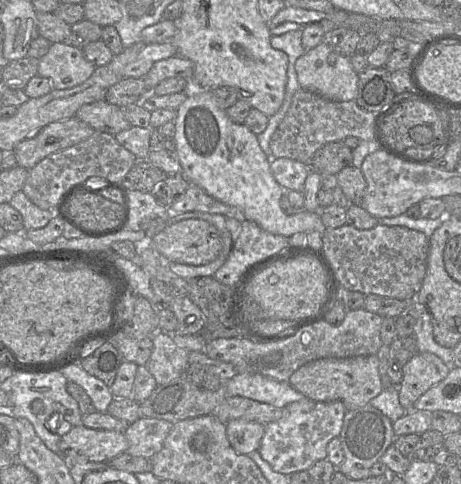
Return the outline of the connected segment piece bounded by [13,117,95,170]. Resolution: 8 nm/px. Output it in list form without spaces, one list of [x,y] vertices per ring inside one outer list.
[[[76,117],[51,123],[15,146],[17,166],[30,170],[47,156],[87,140],[94,132]]]

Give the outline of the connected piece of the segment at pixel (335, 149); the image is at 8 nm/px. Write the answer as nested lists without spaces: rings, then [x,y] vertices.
[[[342,141],[330,142],[318,149],[309,163],[309,168],[321,175],[337,175],[343,168],[351,166],[352,149]]]

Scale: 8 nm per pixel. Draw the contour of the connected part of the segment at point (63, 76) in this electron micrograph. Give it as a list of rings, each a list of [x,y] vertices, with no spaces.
[[[59,42],[51,43],[48,52],[39,59],[37,75],[50,80],[52,89],[67,89],[85,82],[95,68],[82,49]]]

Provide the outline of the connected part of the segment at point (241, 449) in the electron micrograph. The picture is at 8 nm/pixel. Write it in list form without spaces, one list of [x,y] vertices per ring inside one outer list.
[[[242,419],[226,423],[227,438],[233,449],[239,454],[248,455],[258,450],[265,432],[265,425]]]

